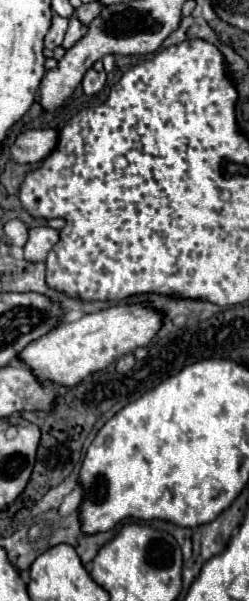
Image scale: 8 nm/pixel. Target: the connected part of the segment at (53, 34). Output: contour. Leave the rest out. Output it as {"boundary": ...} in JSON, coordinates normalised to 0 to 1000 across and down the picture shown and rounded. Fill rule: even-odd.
{"boundary":[[[217,27],[209,30],[209,43],[177,63],[177,77],[217,83],[225,77],[249,73],[257,67],[257,57],[265,57],[265,47],[273,47],[273,30],[249,30],[249,27]]]}

